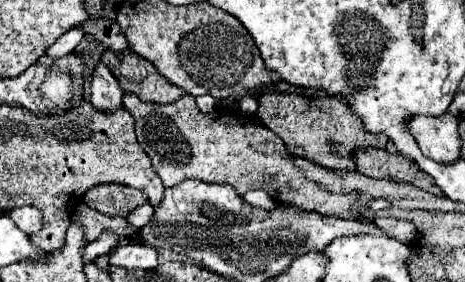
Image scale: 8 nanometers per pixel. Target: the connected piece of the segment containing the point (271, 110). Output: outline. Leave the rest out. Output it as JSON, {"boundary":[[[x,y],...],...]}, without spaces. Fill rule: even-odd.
{"boundary":[[[263,94],[259,96],[257,116],[271,128],[295,156],[309,158],[325,168],[355,170],[351,154],[357,146],[375,146],[385,150],[387,136],[373,136],[363,132],[361,120],[347,108],[343,100],[327,96],[291,96],[291,94]]]}

